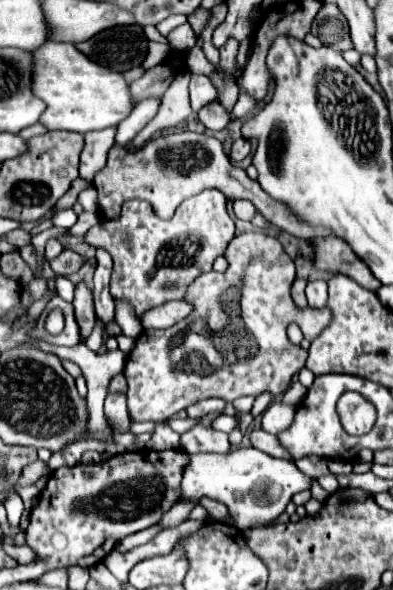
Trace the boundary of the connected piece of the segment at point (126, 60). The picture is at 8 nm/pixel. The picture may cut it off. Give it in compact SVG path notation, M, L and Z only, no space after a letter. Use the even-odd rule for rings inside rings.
M130 24L102 30L90 40L78 42L76 48L92 62L122 72L142 64L148 50L148 40L138 24Z

